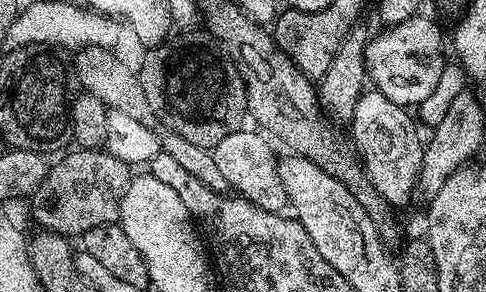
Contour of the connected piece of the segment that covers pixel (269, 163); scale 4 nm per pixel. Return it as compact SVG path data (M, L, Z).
M241 128L232 132L223 137L217 146L211 149L214 164L218 164L222 176L226 176L229 187L239 197L252 202L263 210L283 211L288 206L288 197L286 188L282 188L278 154L272 151L273 143L263 133L257 132L255 129L252 129L253 131L248 129Z

